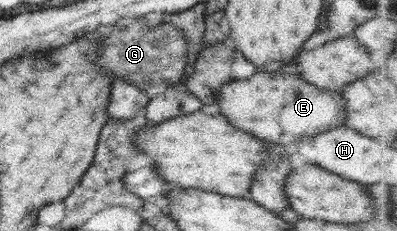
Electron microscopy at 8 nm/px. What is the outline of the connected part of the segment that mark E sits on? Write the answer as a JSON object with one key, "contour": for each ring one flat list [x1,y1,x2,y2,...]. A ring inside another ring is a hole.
{"contour":[[256,72,252,77,245,80,232,80,221,85,217,97,220,114,225,115,233,127,237,127,258,139,268,143,285,146,294,143,298,139,330,131,335,127,342,126,345,122,345,101,341,92,322,90,308,83,298,73,286,72]]}

